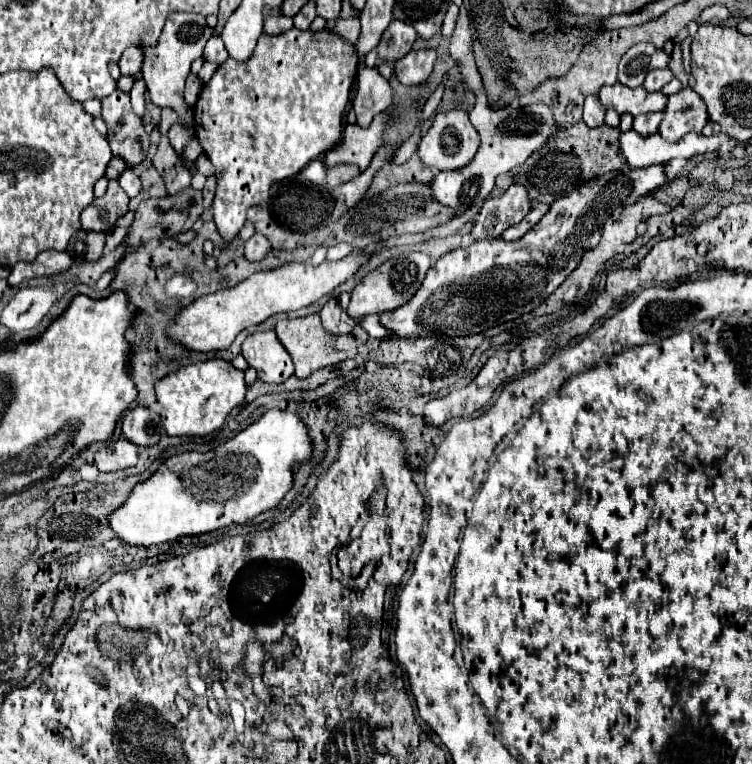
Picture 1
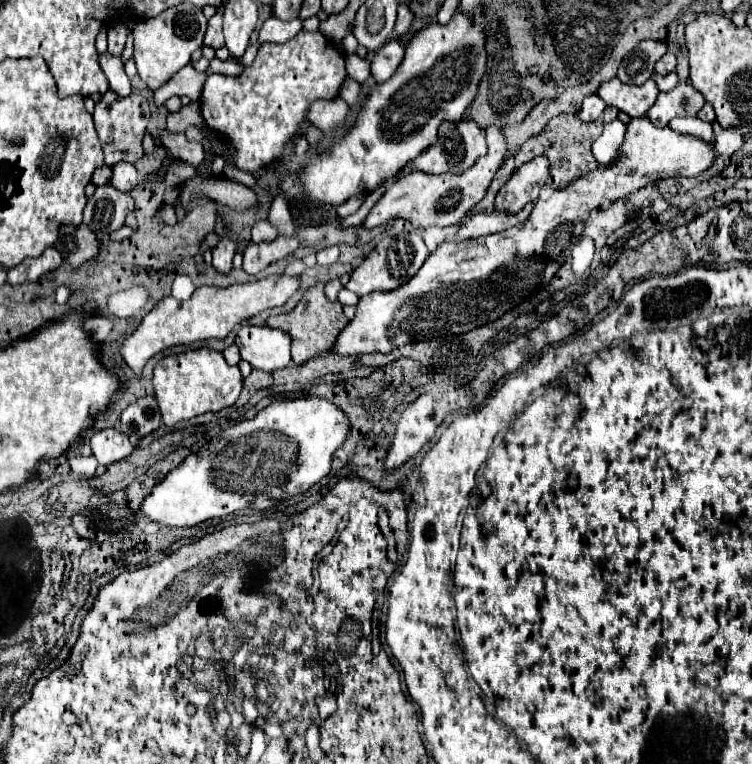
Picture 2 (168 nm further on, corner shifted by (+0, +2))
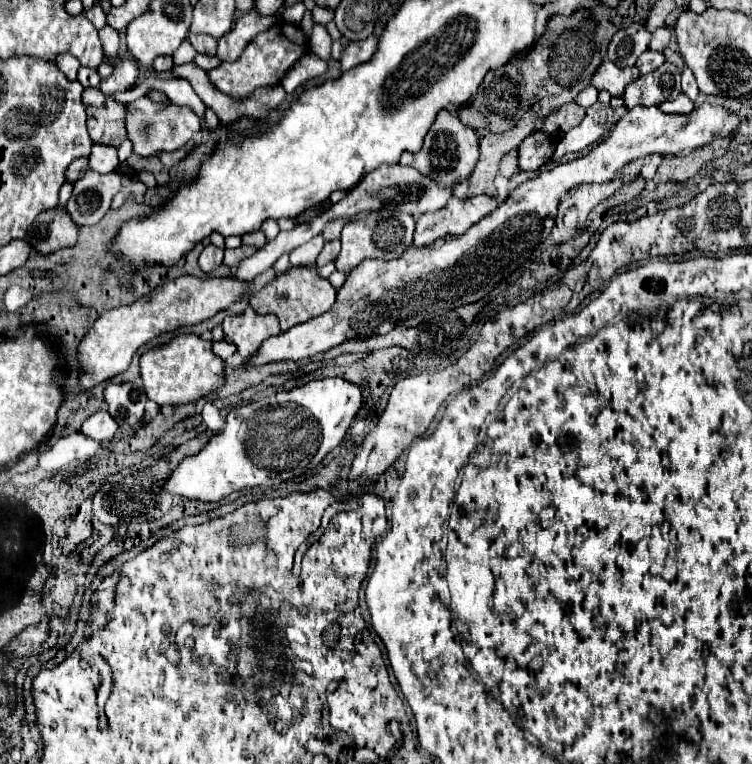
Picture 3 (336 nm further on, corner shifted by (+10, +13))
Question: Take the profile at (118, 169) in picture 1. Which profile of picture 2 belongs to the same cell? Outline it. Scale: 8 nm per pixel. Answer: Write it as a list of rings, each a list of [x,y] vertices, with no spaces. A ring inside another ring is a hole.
[[[100,166],[100,168],[94,172],[94,176],[92,176],[92,182],[94,182],[96,186],[110,184],[110,180],[112,180],[112,168],[110,168],[110,166]]]

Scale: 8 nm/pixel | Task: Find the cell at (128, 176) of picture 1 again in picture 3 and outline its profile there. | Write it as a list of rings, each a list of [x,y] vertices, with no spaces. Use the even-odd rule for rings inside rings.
[[[98,143],[92,145],[92,153],[88,155],[88,165],[90,165],[92,171],[112,173],[118,167],[118,163],[120,161],[118,161],[118,155],[116,155],[114,147],[98,145]]]

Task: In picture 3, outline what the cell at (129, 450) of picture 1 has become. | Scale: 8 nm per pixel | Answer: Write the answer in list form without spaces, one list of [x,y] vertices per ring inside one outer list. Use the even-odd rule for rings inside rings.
[[[98,409],[82,423],[82,433],[96,439],[98,443],[110,441],[116,431],[118,431],[118,423],[112,419],[112,415],[106,409]]]

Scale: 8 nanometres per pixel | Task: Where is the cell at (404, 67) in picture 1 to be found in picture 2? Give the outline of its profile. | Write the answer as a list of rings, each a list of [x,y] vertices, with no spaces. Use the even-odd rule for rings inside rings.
[[[398,40],[388,42],[384,48],[380,48],[380,52],[376,52],[372,60],[372,78],[376,78],[378,82],[390,80],[398,70],[398,66],[402,64],[402,60],[404,60],[404,44],[400,44]]]

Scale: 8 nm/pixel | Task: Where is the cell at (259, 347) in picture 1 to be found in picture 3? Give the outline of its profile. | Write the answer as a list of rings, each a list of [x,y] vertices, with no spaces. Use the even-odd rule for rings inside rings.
[[[246,307],[240,315],[228,315],[222,323],[224,339],[238,347],[238,353],[246,359],[258,345],[272,335],[280,333],[278,317],[258,315],[252,307]]]

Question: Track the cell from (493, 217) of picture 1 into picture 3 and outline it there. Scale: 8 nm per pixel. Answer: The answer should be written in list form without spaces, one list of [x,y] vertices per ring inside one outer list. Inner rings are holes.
[[[536,131],[528,135],[518,147],[520,171],[538,171],[554,153],[554,139],[548,131]]]

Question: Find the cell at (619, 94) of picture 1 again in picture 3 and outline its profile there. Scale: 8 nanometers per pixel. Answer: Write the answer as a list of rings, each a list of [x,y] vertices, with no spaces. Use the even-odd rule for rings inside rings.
[[[602,61],[602,65],[592,75],[592,85],[598,91],[608,91],[614,97],[620,97],[630,81],[640,77],[638,67],[618,67],[612,61]]]

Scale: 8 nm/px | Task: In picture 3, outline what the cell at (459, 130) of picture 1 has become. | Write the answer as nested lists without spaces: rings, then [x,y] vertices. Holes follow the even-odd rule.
[[[442,109],[438,113],[434,125],[430,127],[428,135],[424,137],[422,149],[418,153],[404,153],[400,163],[414,167],[416,171],[420,171],[424,177],[432,179],[440,187],[458,185],[472,175],[472,171],[478,163],[478,137],[472,127],[466,127],[460,123],[456,113]]]

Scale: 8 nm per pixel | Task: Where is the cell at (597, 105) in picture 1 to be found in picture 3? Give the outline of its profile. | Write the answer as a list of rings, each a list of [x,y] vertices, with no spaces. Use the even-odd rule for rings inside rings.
[[[592,85],[584,87],[584,89],[578,93],[578,97],[576,97],[576,103],[578,103],[580,107],[590,107],[590,105],[594,105],[596,101],[598,101],[598,89],[594,89]]]

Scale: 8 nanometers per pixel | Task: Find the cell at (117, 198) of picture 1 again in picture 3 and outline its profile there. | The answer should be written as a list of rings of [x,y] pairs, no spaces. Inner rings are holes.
[[[86,171],[76,183],[74,183],[74,191],[72,191],[72,197],[68,199],[68,205],[66,205],[66,211],[68,215],[72,217],[72,221],[76,225],[96,225],[104,215],[106,211],[110,209],[110,203],[112,203],[112,197],[118,193],[120,189],[120,183],[122,183],[122,177],[114,171],[114,173],[96,173],[96,171]]]

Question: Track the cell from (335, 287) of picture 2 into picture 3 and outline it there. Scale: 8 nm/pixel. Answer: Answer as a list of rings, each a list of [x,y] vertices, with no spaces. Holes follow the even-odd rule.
[[[334,239],[334,241],[326,241],[324,243],[324,249],[320,251],[318,255],[318,265],[326,265],[330,261],[334,261],[338,257],[338,249],[340,249],[340,239]]]

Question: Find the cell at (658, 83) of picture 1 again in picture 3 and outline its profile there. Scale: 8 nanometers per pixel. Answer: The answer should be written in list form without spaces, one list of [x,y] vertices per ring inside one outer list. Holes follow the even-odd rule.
[[[660,27],[652,33],[652,41],[650,41],[650,49],[658,49],[662,51],[670,41],[670,29],[668,27]]]

